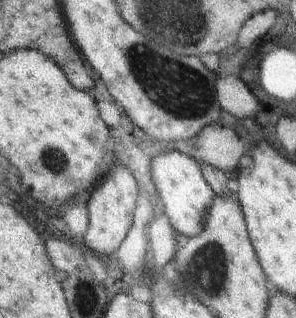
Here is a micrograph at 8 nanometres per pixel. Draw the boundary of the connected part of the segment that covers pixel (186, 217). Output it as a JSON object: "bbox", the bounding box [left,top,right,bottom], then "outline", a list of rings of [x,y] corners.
{"bbox":[152,149,215,238],"outline":[[[167,149],[152,160],[153,180],[155,181],[161,203],[172,220],[177,232],[189,238],[198,235],[206,222],[211,201],[215,193],[203,178],[199,161],[177,149]]]}

